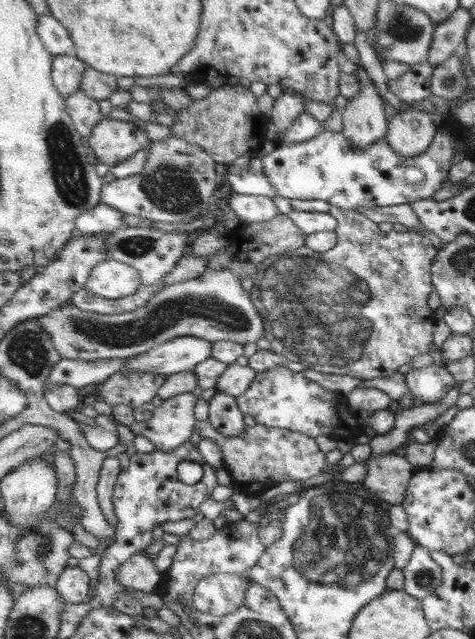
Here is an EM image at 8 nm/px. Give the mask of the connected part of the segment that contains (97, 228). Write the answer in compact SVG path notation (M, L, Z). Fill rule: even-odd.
M100 203L90 212L84 212L77 220L78 234L114 234L116 230L124 229L122 212Z

